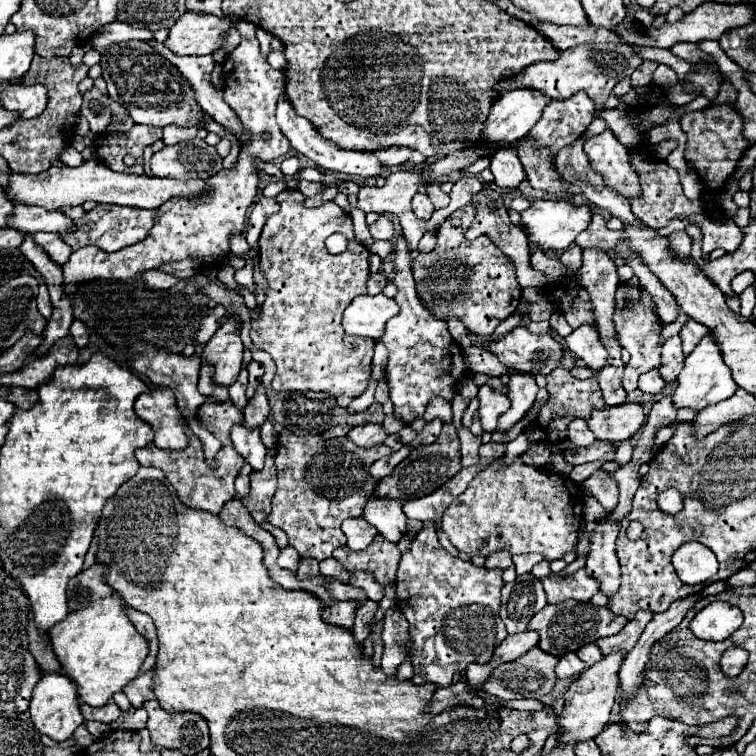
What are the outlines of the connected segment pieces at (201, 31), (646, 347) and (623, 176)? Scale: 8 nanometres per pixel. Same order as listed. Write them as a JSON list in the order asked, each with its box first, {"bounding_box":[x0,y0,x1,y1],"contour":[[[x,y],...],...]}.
[{"bounding_box":[164,11,234,55],"contour":[[[186,11],[172,25],[164,43],[178,55],[210,55],[222,45],[224,35],[232,25],[234,23],[228,17]]]},{"bounding_box":[614,283,662,391],"contour":[[[626,283],[618,285],[616,291],[616,311],[614,311],[614,325],[618,339],[622,347],[630,353],[630,361],[624,365],[624,379],[622,385],[626,391],[634,391],[638,387],[638,377],[646,373],[648,369],[660,367],[660,329],[662,323],[658,319],[658,313],[654,309],[652,297],[640,289],[640,287],[630,287]]]},{"bounding_box":[584,129,642,201],"contour":[[[610,129],[600,135],[590,137],[584,143],[584,151],[590,159],[592,169],[602,175],[604,185],[614,189],[626,201],[634,201],[642,197],[640,177],[630,163],[628,149],[614,137]]]}]

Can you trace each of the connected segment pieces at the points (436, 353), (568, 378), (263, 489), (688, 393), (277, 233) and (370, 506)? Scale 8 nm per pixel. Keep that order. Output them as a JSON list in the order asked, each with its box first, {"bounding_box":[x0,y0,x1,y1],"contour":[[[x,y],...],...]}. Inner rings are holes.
[{"bounding_box":[380,233,468,423],"contour":[[[400,233],[394,243],[394,279],[392,279],[392,283],[398,287],[394,299],[400,307],[400,313],[386,323],[386,331],[380,341],[388,349],[386,379],[390,385],[390,399],[394,403],[394,413],[402,417],[404,423],[410,423],[414,417],[422,415],[426,405],[438,395],[452,401],[452,395],[458,387],[456,383],[460,381],[460,377],[468,375],[466,365],[462,361],[462,351],[458,345],[454,345],[446,321],[434,319],[418,301],[410,271],[410,263],[412,263],[410,259],[412,259],[412,251],[408,247],[406,237]]]},{"bounding_box":[524,353,604,441],"contour":[[[564,353],[562,356],[562,365],[558,365],[558,369],[554,369],[554,373],[550,373],[546,377],[548,385],[548,393],[550,393],[550,399],[548,403],[542,405],[540,409],[540,415],[524,429],[530,433],[530,439],[534,441],[562,441],[566,439],[566,427],[570,423],[570,417],[584,417],[588,419],[590,417],[590,409],[594,407],[602,407],[604,405],[604,397],[602,397],[602,389],[598,385],[598,379],[596,377],[590,377],[590,379],[576,379],[570,375],[570,369],[576,365],[574,357],[569,353]]]},{"bounding_box":[242,447,276,523],"contour":[[[276,447],[268,449],[266,463],[260,471],[252,471],[250,475],[250,495],[242,499],[244,507],[250,511],[256,523],[262,523],[270,513],[270,501],[276,493]]]},{"bounding_box":[672,331,738,411],"contour":[[[708,331],[708,335],[704,335],[700,339],[700,343],[694,347],[694,351],[686,357],[684,369],[680,371],[676,383],[678,383],[678,387],[672,395],[674,405],[676,407],[692,407],[698,411],[708,407],[708,405],[714,405],[714,403],[728,399],[738,389],[738,385],[734,383],[732,375],[730,375],[730,367],[724,363],[722,351],[720,351],[720,347],[718,347],[718,343],[710,331]]]},{"bounding_box":[252,189,376,407],"contour":[[[284,189],[276,195],[280,211],[272,215],[260,235],[260,267],[268,277],[268,295],[262,303],[260,319],[252,323],[252,343],[256,349],[262,349],[272,355],[276,363],[276,391],[328,391],[338,397],[338,405],[346,407],[354,397],[358,397],[370,377],[372,351],[376,341],[368,337],[352,337],[342,329],[342,311],[358,295],[366,293],[366,277],[370,275],[368,257],[370,251],[354,239],[354,227],[348,213],[344,213],[334,201],[326,201],[320,207],[304,207],[306,197],[298,189]],[[332,233],[342,233],[348,239],[344,253],[330,255],[324,247],[324,241]]]},{"bounding_box":[362,495,406,543],"contour":[[[372,495],[372,499],[364,507],[362,517],[392,543],[398,543],[406,535],[406,515],[400,501],[378,499],[376,495]]]}]

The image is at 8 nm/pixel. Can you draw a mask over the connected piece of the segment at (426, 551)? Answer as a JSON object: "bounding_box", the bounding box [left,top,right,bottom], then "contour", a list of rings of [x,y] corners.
{"bounding_box":[396,521,506,687],"contour":[[[426,521],[414,537],[410,551],[402,555],[396,581],[396,599],[410,623],[412,635],[412,683],[432,681],[448,687],[456,671],[466,671],[470,663],[490,663],[496,647],[506,639],[500,619],[502,571],[476,567],[472,561],[452,557],[440,545],[434,523]]]}

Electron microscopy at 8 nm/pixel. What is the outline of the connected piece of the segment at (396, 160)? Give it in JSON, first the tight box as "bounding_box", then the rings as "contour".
{"bounding_box":[370,145,410,169],"contour":[[[392,145],[392,147],[386,147],[386,149],[370,151],[370,155],[374,155],[376,159],[380,159],[380,163],[390,169],[390,167],[398,167],[398,165],[406,163],[408,157],[410,157],[410,149],[408,149],[408,147]]]}

